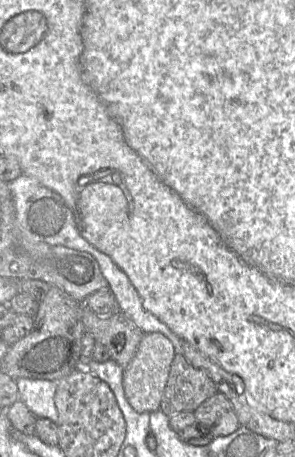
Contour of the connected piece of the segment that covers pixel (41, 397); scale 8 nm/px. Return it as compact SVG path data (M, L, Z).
M19 378L16 380L21 400L36 418L47 418L57 424L55 405L57 381Z

